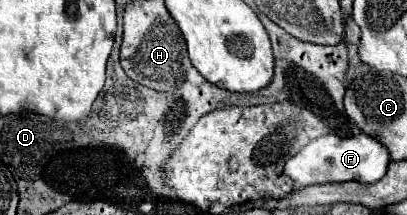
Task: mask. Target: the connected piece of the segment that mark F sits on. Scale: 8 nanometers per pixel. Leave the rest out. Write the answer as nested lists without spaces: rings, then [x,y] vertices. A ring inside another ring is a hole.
[[[327,134],[309,142],[301,152],[289,158],[285,162],[285,174],[293,178],[297,186],[349,182],[349,180],[373,184],[385,176],[387,164],[389,164],[389,150],[379,140],[367,134],[359,134],[351,138],[337,138],[335,134]]]

